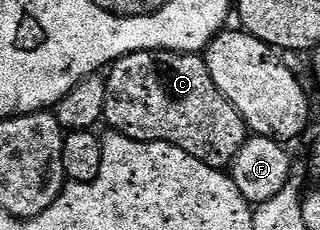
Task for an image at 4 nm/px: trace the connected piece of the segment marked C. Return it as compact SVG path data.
M144 50L143 52L128 54L108 67L105 83L107 84L107 100L105 101L104 121L109 122L108 129L110 131L125 134L136 142L166 142L172 146L178 146L183 148L183 152L195 156L195 160L207 164L212 170L224 171L226 168L232 167L235 156L243 148L247 137L247 127L243 116L239 116L239 112L230 104L227 96L223 96L223 92L219 92L219 88L215 88L215 80L211 80L211 72L200 53L180 54L174 50Z

